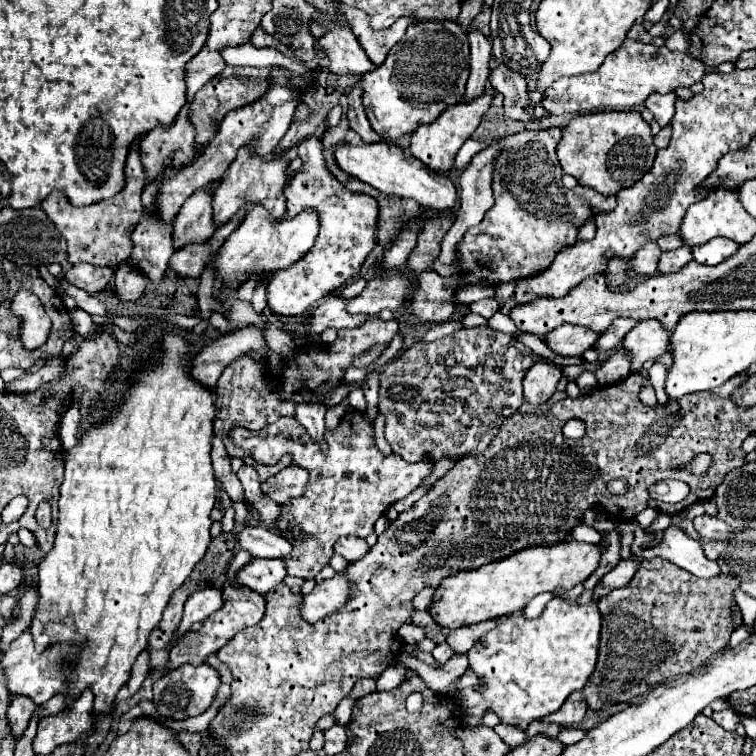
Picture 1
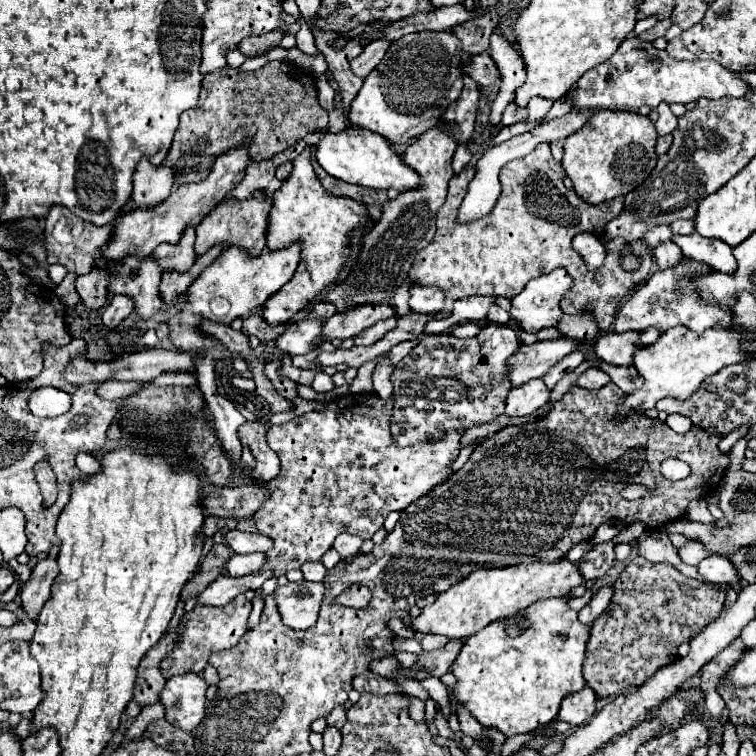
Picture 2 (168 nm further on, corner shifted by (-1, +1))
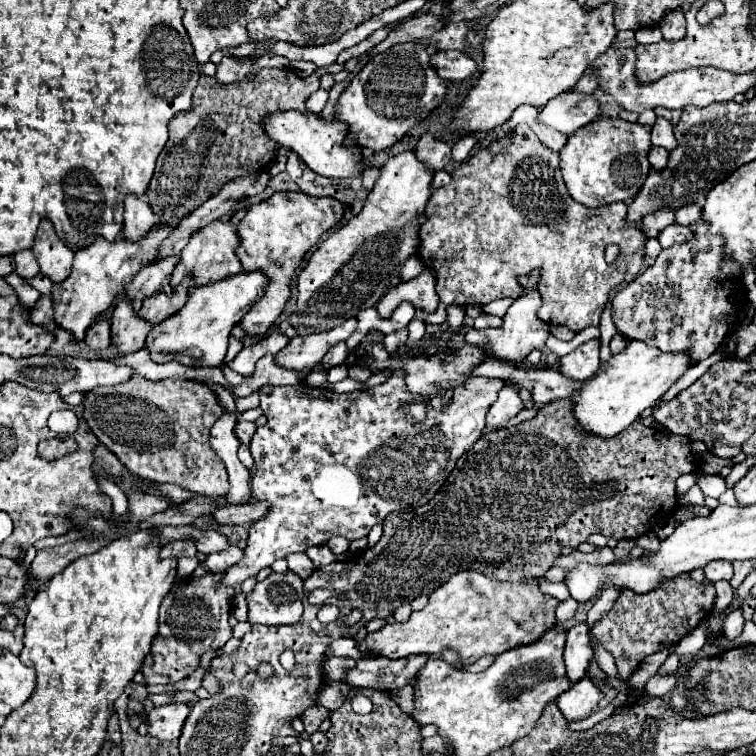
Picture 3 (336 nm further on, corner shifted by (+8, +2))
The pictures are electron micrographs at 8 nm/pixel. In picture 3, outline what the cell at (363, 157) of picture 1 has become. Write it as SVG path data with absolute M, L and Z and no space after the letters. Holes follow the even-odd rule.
M279 111L271 113L263 121L265 133L279 143L285 149L295 151L305 165L325 177L337 177L337 179L347 179L347 177L357 177L363 173L365 163L361 161L361 149L357 147L343 147L343 139L347 133L347 125L343 121L325 121L315 113L299 113L299 111Z

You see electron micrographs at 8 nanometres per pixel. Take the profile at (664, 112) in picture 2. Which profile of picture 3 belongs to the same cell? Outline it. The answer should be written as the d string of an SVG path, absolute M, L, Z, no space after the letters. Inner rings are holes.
M663 117L657 119L657 123L651 129L651 143L657 147L663 147L667 151L673 151L677 147L677 141L673 137L673 127L667 119L663 119Z

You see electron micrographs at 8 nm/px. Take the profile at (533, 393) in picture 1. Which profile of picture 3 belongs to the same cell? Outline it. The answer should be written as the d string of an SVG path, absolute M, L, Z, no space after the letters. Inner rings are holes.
M505 385L499 391L497 401L489 407L487 417L485 417L485 425L489 429L497 429L497 427L505 425L511 417L515 417L521 409L523 409L523 401L521 401L517 389L513 385Z

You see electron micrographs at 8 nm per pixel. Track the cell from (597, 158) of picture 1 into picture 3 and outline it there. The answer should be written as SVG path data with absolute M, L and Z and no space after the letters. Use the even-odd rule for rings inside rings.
M599 117L595 123L589 123L581 131L569 135L569 141L559 155L561 173L571 197L585 207L601 207L617 201L629 203L643 187L651 171L647 161L647 153L651 149L649 135L649 125L629 123L619 117Z

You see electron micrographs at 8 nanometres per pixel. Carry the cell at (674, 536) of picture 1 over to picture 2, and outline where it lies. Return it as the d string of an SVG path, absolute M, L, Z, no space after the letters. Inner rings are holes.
M712 554L712 556L704 558L698 564L698 574L706 582L728 582L728 584L738 582L738 574L736 574L734 566L730 564L730 560L726 556L720 556L720 554Z

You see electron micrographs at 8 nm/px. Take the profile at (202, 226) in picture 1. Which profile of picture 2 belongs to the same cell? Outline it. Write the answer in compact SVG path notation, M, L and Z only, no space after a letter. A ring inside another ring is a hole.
M188 226L178 244L164 242L156 246L154 256L158 258L158 262L162 262L162 270L190 270L190 266L196 260L194 240L196 240L196 228Z

